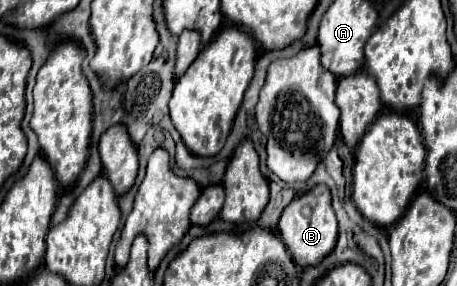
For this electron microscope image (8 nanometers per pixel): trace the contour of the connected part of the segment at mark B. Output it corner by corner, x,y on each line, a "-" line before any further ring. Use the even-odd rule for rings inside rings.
316,185
312,191
296,197
282,211
282,217
280,217
280,223
278,223
278,233
280,233
280,239
282,239
284,247
292,255
294,263
298,263
300,267
318,265
326,255
330,255
330,251
336,245
336,237
338,237
338,221
336,221
334,209
330,205
328,187
-
304,211
308,211
308,213
304,213

